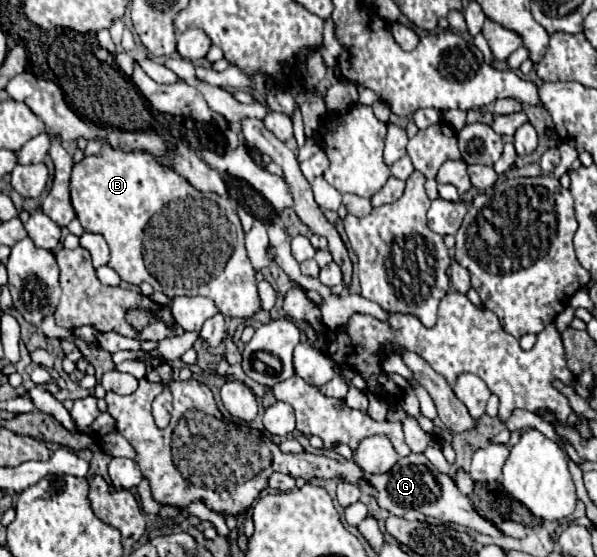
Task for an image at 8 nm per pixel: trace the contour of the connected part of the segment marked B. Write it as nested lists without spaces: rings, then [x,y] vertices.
[[[102,146],[98,156],[84,158],[74,166],[70,194],[80,224],[106,238],[110,246],[108,266],[114,268],[124,282],[136,286],[148,282],[156,292],[164,292],[170,298],[206,296],[214,300],[220,314],[232,318],[254,318],[262,310],[254,278],[256,272],[246,256],[244,232],[230,198],[200,194],[200,190],[188,186],[186,178],[150,154],[124,154],[110,146]]]

